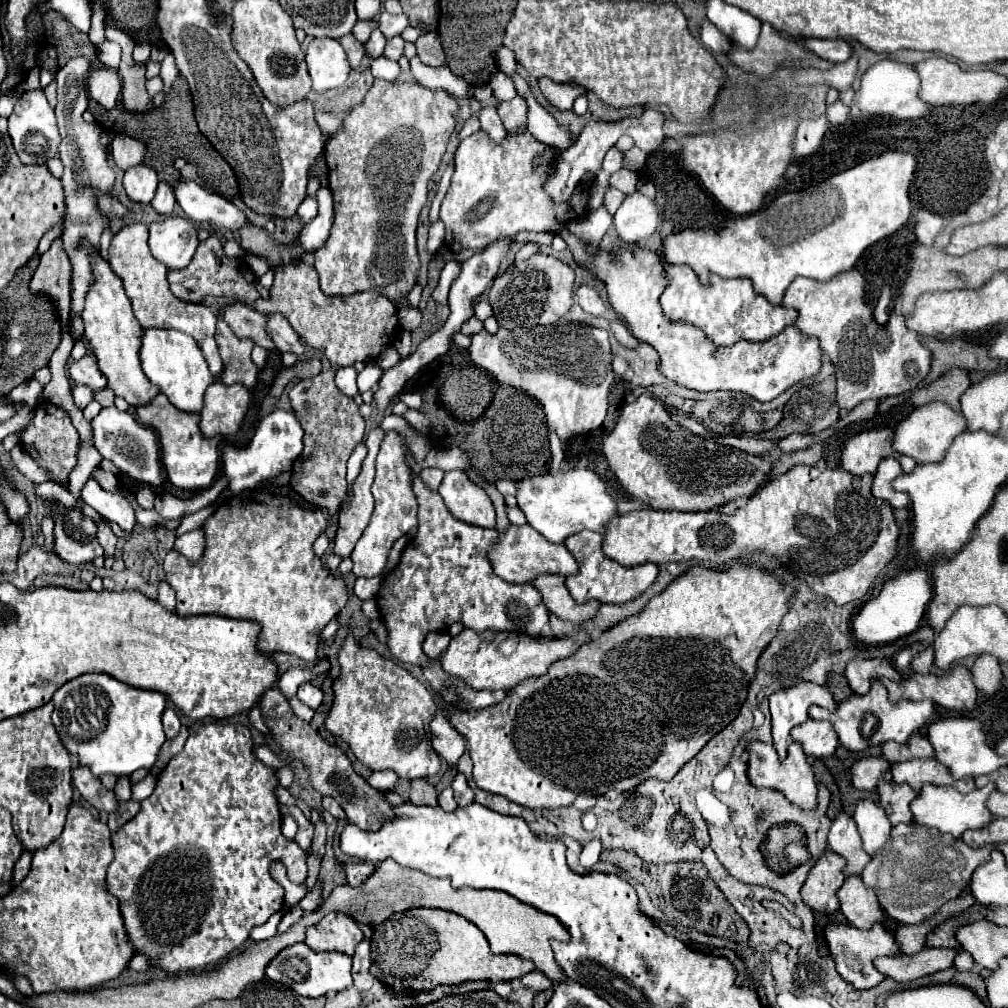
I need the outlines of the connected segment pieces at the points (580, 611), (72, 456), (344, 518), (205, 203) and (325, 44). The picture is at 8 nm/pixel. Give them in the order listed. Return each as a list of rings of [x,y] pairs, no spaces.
[[[540,575],[534,581],[534,587],[540,591],[542,601],[546,603],[548,611],[552,611],[556,617],[570,621],[570,623],[586,623],[596,617],[600,603],[588,601],[584,605],[578,605],[566,587],[566,581],[562,575]]]
[[[40,403],[34,411],[32,411],[32,419],[30,423],[20,429],[16,433],[20,445],[30,453],[30,457],[42,467],[48,471],[48,475],[60,483],[60,485],[66,485],[68,483],[68,477],[72,473],[72,469],[78,465],[78,449],[80,449],[80,439],[78,439],[78,433],[68,417],[68,413],[64,409],[58,409],[56,405],[50,405],[50,403]]]
[[[376,425],[370,429],[370,433],[364,441],[368,447],[368,453],[364,457],[362,471],[354,483],[354,501],[352,501],[350,509],[342,509],[338,515],[338,529],[334,535],[334,555],[338,555],[340,559],[350,557],[350,553],[354,551],[354,545],[358,543],[360,535],[364,533],[364,529],[370,521],[370,515],[374,511],[374,497],[370,493],[370,487],[372,487],[372,479],[374,479],[374,459],[378,455],[378,447],[380,447],[384,435],[386,435],[386,431],[382,431]]]
[[[180,179],[176,185],[172,185],[172,189],[176,193],[178,205],[194,223],[212,223],[216,229],[222,229],[236,237],[250,225],[244,211],[234,207],[228,199],[202,189],[194,181]]]
[[[312,39],[306,49],[306,65],[314,93],[340,87],[350,73],[346,53],[336,39]]]

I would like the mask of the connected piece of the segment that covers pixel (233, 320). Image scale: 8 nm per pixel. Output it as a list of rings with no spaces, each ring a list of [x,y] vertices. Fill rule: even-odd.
[[[242,303],[226,305],[220,311],[222,311],[220,317],[230,325],[230,329],[234,329],[234,335],[250,337],[256,345],[260,345],[264,349],[274,349],[272,339],[264,331],[266,317],[262,313],[252,311],[250,307],[246,307]]]

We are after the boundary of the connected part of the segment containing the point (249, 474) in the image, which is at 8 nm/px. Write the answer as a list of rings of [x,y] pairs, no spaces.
[[[272,411],[268,417],[264,417],[254,431],[252,439],[248,445],[234,445],[234,443],[224,443],[222,445],[222,477],[226,479],[226,489],[224,489],[224,501],[228,497],[234,497],[242,491],[256,489],[258,483],[276,477],[278,473],[286,471],[290,463],[302,453],[304,443],[304,429],[300,427],[298,419],[290,411]]]

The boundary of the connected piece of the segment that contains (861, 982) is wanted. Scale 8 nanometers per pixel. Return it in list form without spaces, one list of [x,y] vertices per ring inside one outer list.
[[[830,925],[830,927],[826,927],[826,941],[828,941],[830,953],[836,959],[836,969],[842,975],[842,979],[852,983],[860,991],[876,987],[886,979],[874,967],[874,959],[890,957],[890,955],[902,955],[902,951],[898,949],[898,945],[894,941],[894,935],[888,933],[882,925],[874,925],[870,931],[854,929],[850,925]]]

